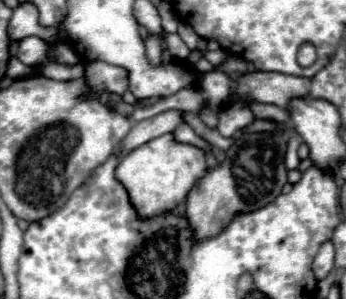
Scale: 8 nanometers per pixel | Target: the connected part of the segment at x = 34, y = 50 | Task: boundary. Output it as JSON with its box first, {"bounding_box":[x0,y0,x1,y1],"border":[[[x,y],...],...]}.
{"bounding_box":[16,36,46,66],"border":[[[36,36],[20,40],[16,58],[22,60],[26,66],[40,64],[46,58],[46,42],[42,38],[36,38]]]}

